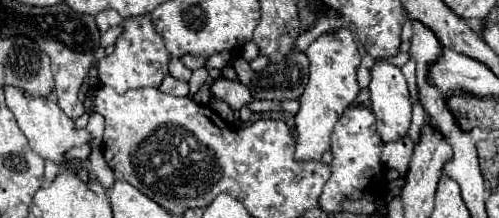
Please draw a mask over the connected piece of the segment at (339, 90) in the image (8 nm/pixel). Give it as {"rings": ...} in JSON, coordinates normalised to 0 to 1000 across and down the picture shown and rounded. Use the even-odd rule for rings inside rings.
{"rings":[[[675,128],[643,156],[623,211],[611,229],[619,266],[619,376],[611,422],[599,440],[599,514],[591,523],[591,596],[595,596],[595,734],[643,734],[647,697],[659,688],[659,633],[667,578],[683,541],[683,523],[715,459],[715,312],[723,294],[723,257],[715,239],[711,183],[695,128]]]}

